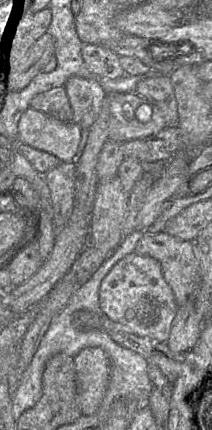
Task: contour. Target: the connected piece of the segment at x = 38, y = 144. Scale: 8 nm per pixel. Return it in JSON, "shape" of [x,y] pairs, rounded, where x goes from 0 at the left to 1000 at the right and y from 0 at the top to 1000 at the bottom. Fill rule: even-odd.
{"shape":[[[137,249],[94,272],[85,312],[94,335],[236,356],[292,379],[335,379],[382,326],[382,295]]]}

